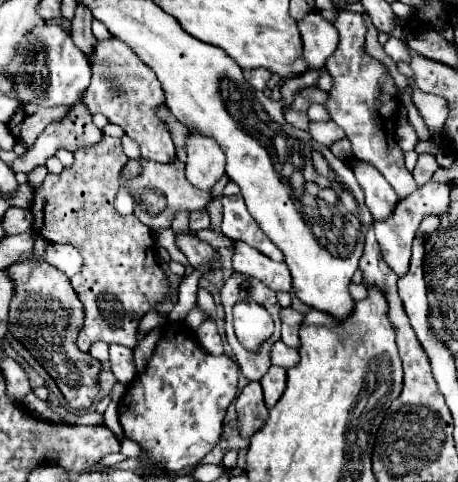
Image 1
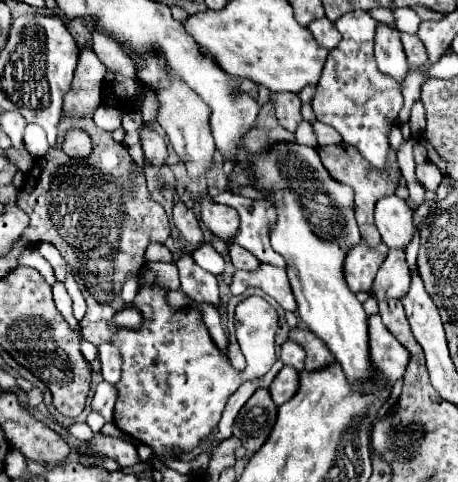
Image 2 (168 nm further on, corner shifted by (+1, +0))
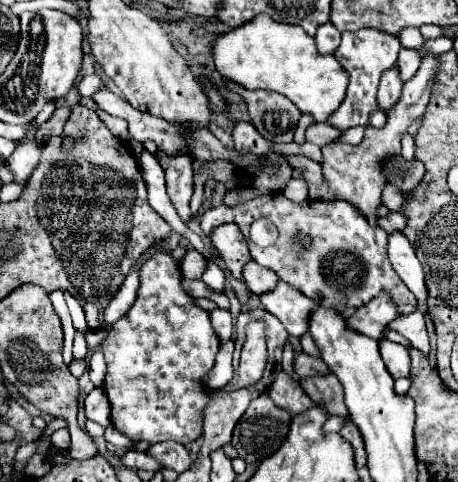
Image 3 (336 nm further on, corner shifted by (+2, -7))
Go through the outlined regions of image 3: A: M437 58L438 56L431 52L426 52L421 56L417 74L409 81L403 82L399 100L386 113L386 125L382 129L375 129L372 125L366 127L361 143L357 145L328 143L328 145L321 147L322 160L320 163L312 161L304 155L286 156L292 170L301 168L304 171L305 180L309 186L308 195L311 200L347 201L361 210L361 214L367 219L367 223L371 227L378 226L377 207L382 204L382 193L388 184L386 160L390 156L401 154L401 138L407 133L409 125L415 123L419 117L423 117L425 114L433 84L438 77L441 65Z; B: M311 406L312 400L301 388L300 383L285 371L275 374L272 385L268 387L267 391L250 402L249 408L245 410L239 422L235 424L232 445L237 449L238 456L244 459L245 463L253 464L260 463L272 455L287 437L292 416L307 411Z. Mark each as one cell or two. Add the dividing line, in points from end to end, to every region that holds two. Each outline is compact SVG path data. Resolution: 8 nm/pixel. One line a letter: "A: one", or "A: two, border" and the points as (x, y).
A: two, border (320, 163), (321, 182), (319, 184), (308, 184)
B: two, border (267, 391), (268, 396), (291, 416)

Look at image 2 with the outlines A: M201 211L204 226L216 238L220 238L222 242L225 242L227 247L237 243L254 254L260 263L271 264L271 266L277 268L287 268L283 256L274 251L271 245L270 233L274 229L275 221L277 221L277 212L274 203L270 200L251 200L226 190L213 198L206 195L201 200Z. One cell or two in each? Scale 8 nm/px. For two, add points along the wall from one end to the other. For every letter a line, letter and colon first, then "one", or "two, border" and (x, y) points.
A: two, border (212, 198), (214, 202), (230, 205), (236, 210), (238, 229), (232, 237), (235, 242)

